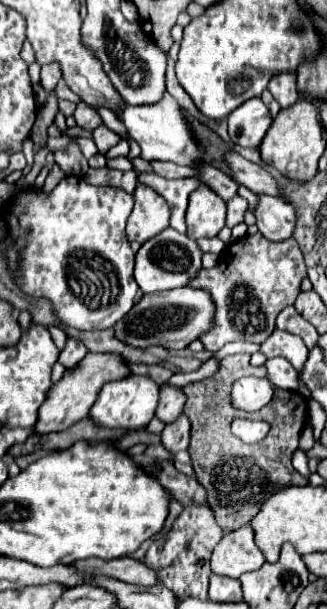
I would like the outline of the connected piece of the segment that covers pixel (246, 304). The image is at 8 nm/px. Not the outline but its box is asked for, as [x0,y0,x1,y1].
[189,231,307,351]

